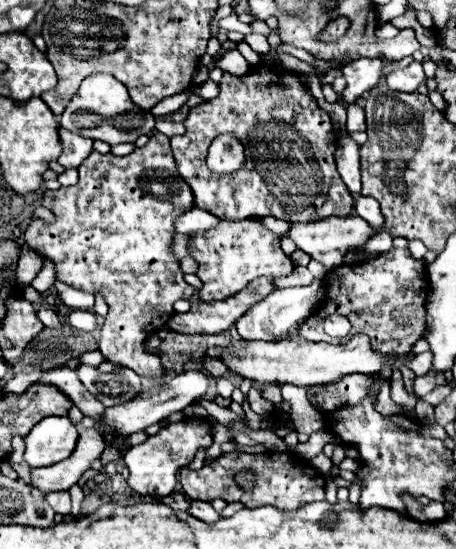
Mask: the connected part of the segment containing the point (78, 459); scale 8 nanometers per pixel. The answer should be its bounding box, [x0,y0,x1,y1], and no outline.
[30,427,106,493]

